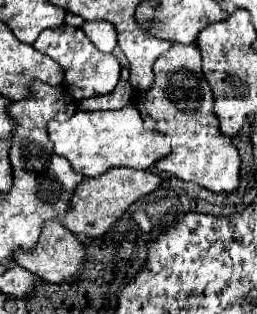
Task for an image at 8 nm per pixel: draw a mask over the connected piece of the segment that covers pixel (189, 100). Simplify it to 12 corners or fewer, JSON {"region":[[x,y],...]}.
{"region":[[197,45],[155,59],[133,97],[147,129],[171,137],[155,167],[235,191],[241,157],[219,131]]}

